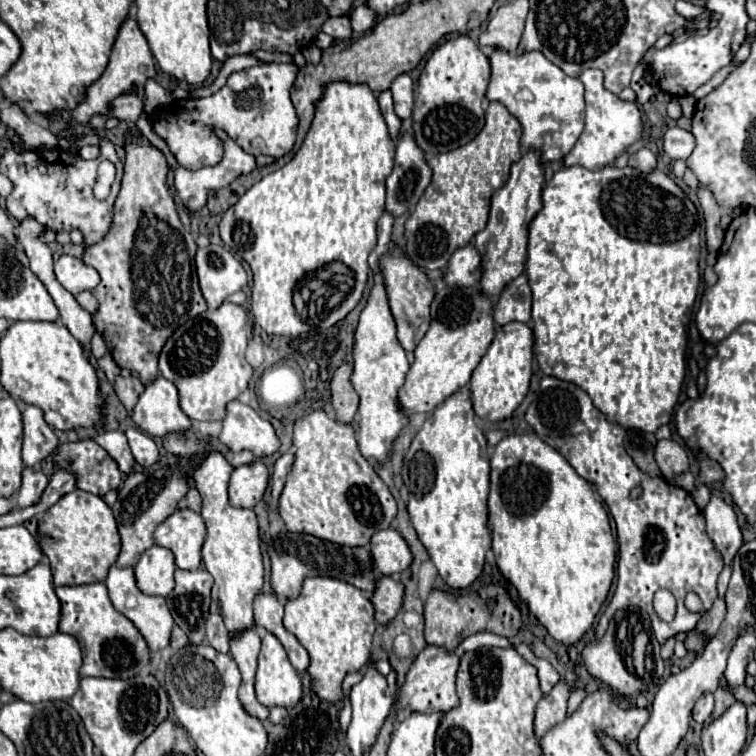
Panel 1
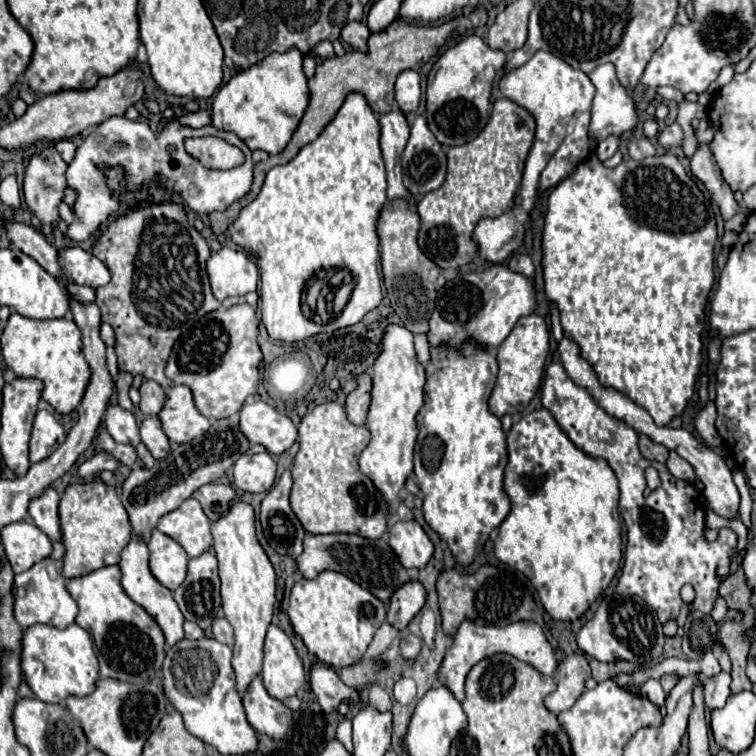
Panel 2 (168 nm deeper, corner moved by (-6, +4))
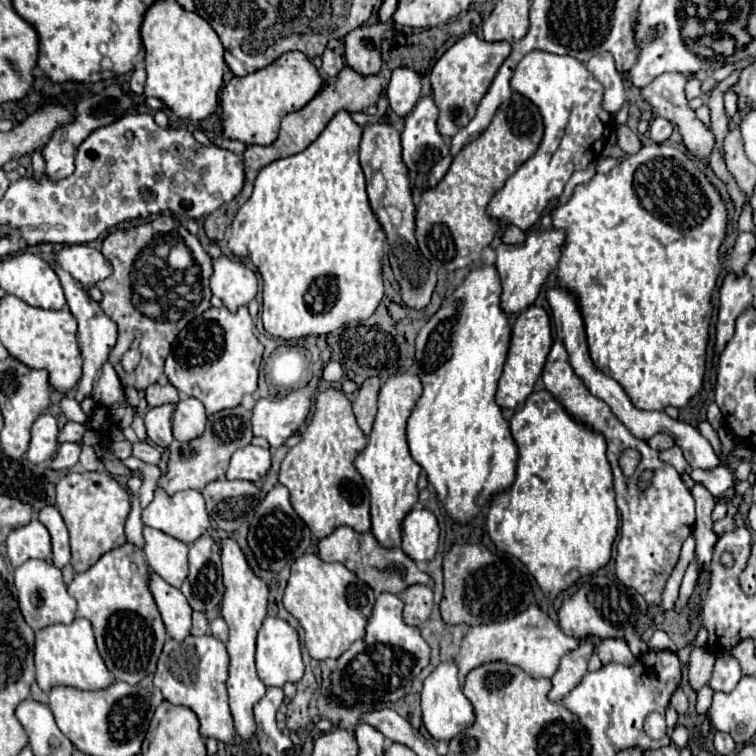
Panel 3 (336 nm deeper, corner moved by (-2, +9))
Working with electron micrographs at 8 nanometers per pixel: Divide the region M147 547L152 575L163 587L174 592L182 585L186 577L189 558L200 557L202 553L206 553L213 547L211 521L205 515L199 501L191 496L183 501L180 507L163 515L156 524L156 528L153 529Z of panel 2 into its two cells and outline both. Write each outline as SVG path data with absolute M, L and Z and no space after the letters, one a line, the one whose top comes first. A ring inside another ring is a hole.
M192 496L160 518L156 528L183 547L188 558L200 557L213 547L211 521Z
M158 528L153 529L149 549L149 568L163 587L175 591L182 585L187 574L188 555L179 543L164 535Z

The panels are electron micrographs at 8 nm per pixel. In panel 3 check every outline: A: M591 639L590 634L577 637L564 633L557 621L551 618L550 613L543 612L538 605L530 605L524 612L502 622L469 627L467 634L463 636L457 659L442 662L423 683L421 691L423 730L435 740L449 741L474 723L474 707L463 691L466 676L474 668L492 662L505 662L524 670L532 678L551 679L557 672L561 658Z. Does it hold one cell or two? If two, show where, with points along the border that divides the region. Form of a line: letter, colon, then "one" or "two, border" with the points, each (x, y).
A: two, border (455, 660), (458, 666), (458, 680), (462, 685)

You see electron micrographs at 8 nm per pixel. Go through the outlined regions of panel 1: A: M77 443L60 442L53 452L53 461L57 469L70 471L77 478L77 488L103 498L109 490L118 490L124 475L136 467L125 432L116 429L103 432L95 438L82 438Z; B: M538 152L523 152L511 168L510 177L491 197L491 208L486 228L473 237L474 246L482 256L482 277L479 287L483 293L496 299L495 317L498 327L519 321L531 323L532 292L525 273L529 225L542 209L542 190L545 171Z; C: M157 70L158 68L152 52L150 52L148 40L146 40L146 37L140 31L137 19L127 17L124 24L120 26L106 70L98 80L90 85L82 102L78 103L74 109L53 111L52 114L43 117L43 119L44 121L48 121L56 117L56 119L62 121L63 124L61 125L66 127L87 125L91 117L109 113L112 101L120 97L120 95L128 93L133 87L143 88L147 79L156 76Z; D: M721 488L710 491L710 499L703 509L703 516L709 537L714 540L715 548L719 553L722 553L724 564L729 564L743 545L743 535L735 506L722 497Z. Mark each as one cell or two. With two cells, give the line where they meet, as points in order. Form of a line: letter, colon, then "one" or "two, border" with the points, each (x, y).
A: two, border (95, 438), (110, 456), (124, 474)
B: two, border (524, 272), (513, 278), (499, 292), (496, 299)
C: one
D: one

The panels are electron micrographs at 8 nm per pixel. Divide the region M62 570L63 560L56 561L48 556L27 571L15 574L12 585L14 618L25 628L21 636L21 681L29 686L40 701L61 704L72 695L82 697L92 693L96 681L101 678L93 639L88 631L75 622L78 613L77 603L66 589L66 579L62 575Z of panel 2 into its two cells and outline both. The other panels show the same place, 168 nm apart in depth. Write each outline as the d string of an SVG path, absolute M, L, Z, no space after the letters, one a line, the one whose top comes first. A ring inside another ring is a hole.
M48 556L32 565L27 571L14 575L12 585L13 613L16 622L22 628L36 624L51 624L51 627L66 629L68 625L75 622L78 613L77 603L66 589L66 579L62 575L62 570L63 560L56 561Z
M76 622L66 629L57 629L51 627L51 624L36 624L25 628L21 636L20 667L21 681L29 686L36 698L46 703L63 704L72 695L88 695L101 678L93 639Z

